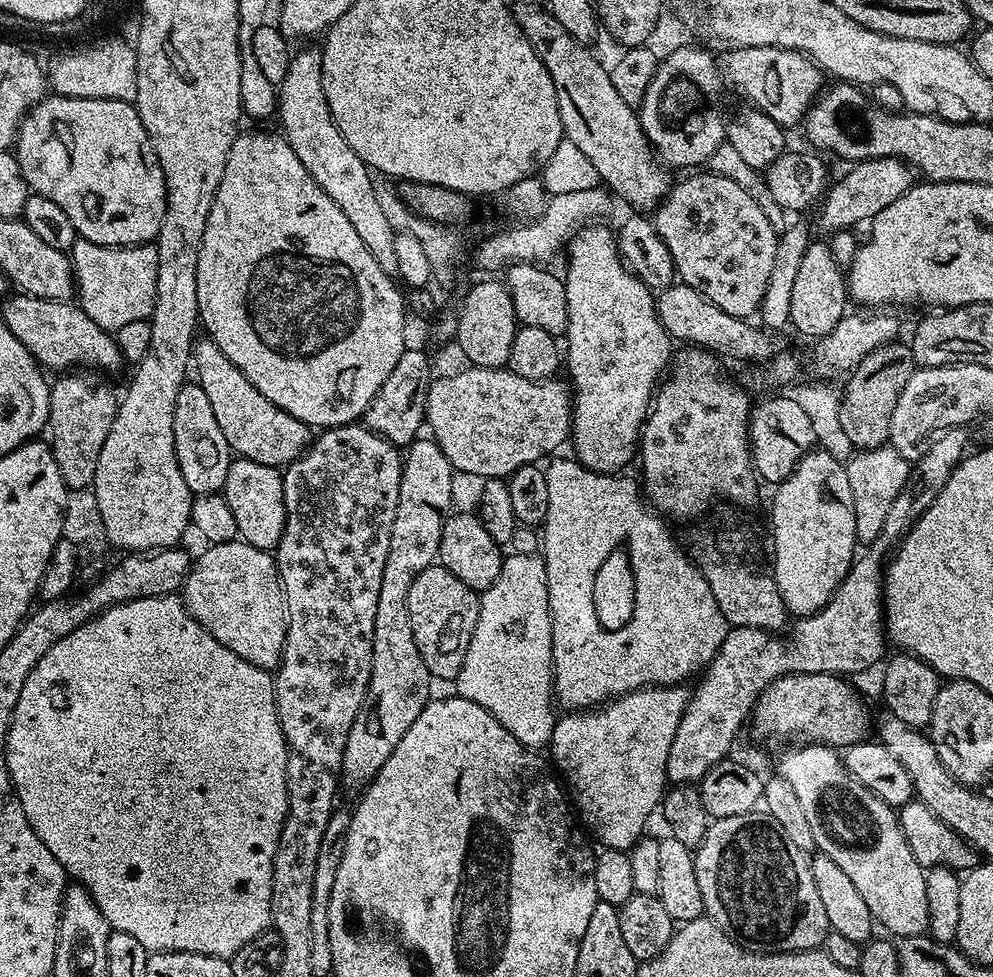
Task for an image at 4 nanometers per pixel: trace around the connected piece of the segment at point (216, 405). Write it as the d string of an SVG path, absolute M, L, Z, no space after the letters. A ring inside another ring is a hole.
M197 339L194 345L194 376L202 390L206 390L206 398L210 398L210 407L214 409L214 418L218 418L218 426L222 426L222 434L226 434L226 442L237 457L283 469L293 464L313 439L313 429L298 418L286 414L286 410L274 406L274 402L270 402L270 398L266 398L266 394L262 394L262 390L258 390L258 386L254 386L250 378L246 378L246 374L242 374L242 370L238 370L238 366L234 366L230 358L226 358L226 354L222 354L222 350L213 340Z

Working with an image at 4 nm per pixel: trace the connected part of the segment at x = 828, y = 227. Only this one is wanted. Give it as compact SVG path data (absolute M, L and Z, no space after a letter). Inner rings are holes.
M893 156L862 160L853 163L849 168L852 169L837 184L835 181L823 197L824 206L816 224L825 234L843 232L851 229L851 224L860 224L863 220L864 223L872 221L882 210L886 210L886 206L890 206L890 202L898 202L898 198L910 191L914 183L912 165Z

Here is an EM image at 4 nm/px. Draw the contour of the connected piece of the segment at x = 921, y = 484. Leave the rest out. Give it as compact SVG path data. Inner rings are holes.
M960 425L958 427L948 428L946 431L941 432L939 436L935 437L921 453L919 459L917 459L911 467L909 477L909 483L905 485L903 491L900 492L898 498L894 500L893 505L890 506L889 513L886 514L886 521L883 523L883 528L880 531L880 536L876 540L872 541L869 546L861 551L856 559L853 561L851 570L847 572L846 578L836 588L836 592L833 596L833 600L826 605L820 612L813 612L811 616L801 616L795 621L796 625L792 628L792 637L780 636L779 631L769 630L766 628L737 628L733 627L729 631L728 637L722 642L720 649L716 651L716 655L712 657L712 661L703 669L702 675L704 677L700 680L700 685L695 689L691 689L688 697L688 705L686 710L682 714L682 722L678 722L678 734L674 734L674 742L670 742L670 758L668 759L668 778L673 785L678 784L696 784L702 779L711 768L718 762L722 762L731 752L728 752L732 748L732 743L736 740L736 735L740 732L740 727L745 727L746 721L749 719L752 709L756 705L756 700L759 698L761 692L763 692L767 684L772 684L777 680L779 676L790 676L793 672L826 672L832 675L839 676L851 676L850 674L856 674L860 669L878 661L884 654L885 646L888 646L888 640L886 637L886 625L884 623L883 616L883 583L884 573L886 571L886 557L891 553L891 550L903 539L905 533L909 531L916 523L916 520L925 512L925 510L932 504L934 498L941 492L942 487L949 480L950 474L956 468L960 460L963 459L966 449L965 446L968 442L967 427Z

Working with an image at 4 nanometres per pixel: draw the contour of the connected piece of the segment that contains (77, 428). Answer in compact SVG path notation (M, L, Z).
M76 370L61 376L64 377L51 385L48 394L48 428L52 432L50 446L62 470L64 485L69 490L87 489L98 470L98 454L102 454L106 434L110 434L110 426L114 426L118 392L104 381L107 379L103 375L92 370Z

